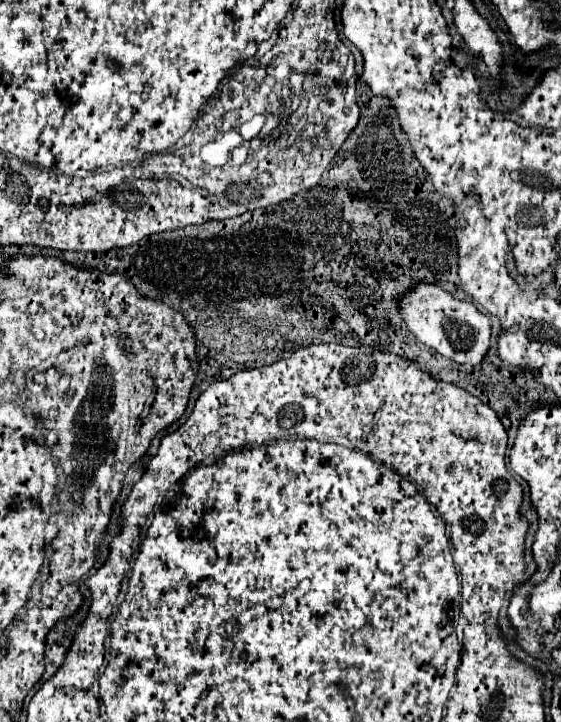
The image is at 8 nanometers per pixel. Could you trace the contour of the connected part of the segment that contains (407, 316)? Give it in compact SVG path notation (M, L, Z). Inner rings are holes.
M413 283L399 301L399 311L413 335L443 357L459 365L479 365L485 359L491 341L491 319L479 313L473 303L455 299L439 285Z

